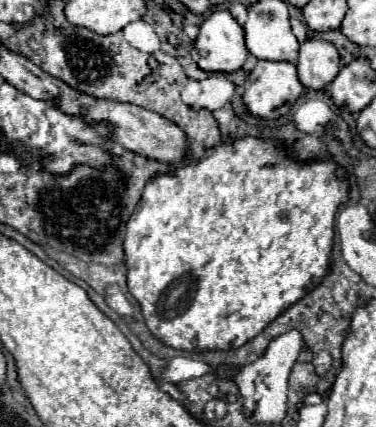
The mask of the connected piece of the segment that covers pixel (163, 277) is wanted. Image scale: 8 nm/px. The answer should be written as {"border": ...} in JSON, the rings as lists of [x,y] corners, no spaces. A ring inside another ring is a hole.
{"border":[[[241,138],[233,144],[219,144],[215,146],[213,154],[207,158],[201,158],[199,162],[193,162],[191,166],[183,166],[175,172],[157,174],[153,176],[143,196],[135,208],[135,212],[129,218],[123,248],[125,252],[125,266],[127,266],[127,290],[129,294],[139,302],[141,314],[145,318],[147,328],[151,334],[161,340],[165,346],[171,346],[175,350],[185,352],[207,352],[207,350],[233,350],[255,338],[263,328],[275,320],[281,312],[285,312],[289,306],[299,302],[305,294],[309,294],[329,272],[329,256],[335,236],[335,212],[339,204],[343,204],[349,196],[349,186],[345,180],[339,180],[333,172],[335,162],[309,162],[301,164],[287,156],[283,156],[279,150],[273,148],[273,140],[261,140],[261,138]]]}

